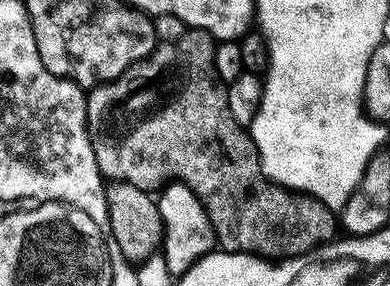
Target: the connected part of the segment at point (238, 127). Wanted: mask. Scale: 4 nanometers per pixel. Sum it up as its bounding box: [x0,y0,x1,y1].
[87,30,338,262]

